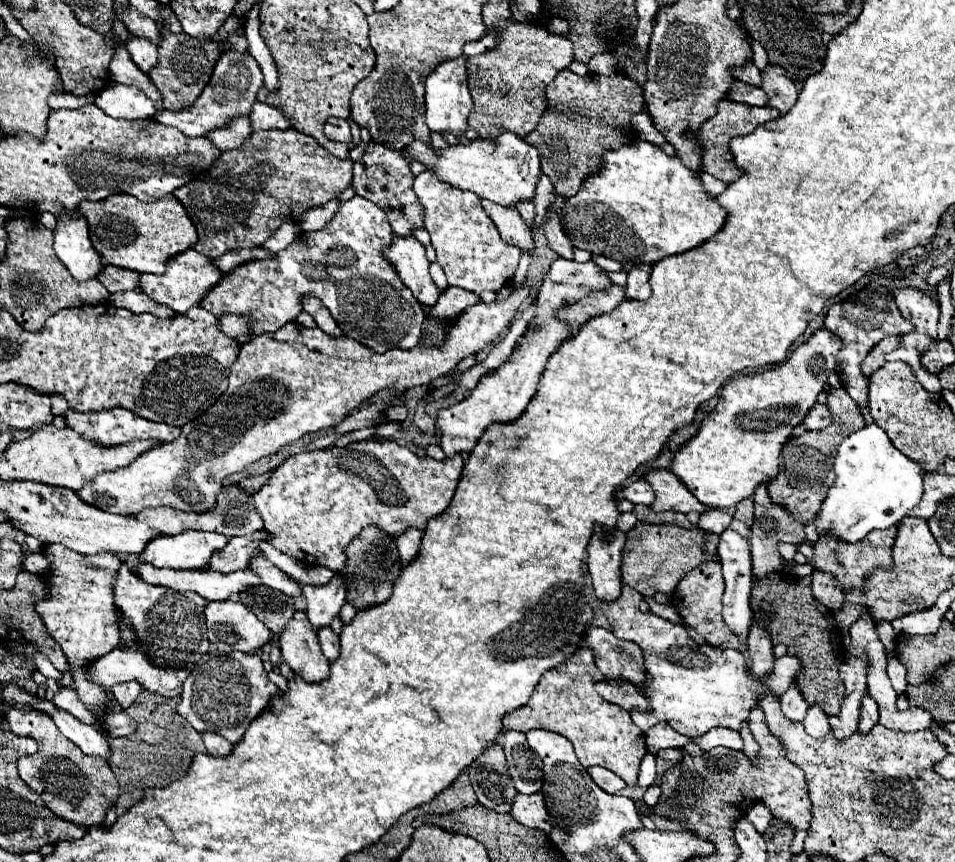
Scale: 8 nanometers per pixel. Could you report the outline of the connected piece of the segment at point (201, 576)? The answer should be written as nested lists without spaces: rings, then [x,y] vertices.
[[[138,565],[136,571],[142,581],[150,585],[170,587],[174,591],[192,591],[204,597],[206,601],[226,601],[230,593],[242,593],[248,587],[262,585],[260,577],[250,571],[234,571],[234,573],[218,573],[218,571],[172,571],[172,569],[158,569],[152,565]]]

